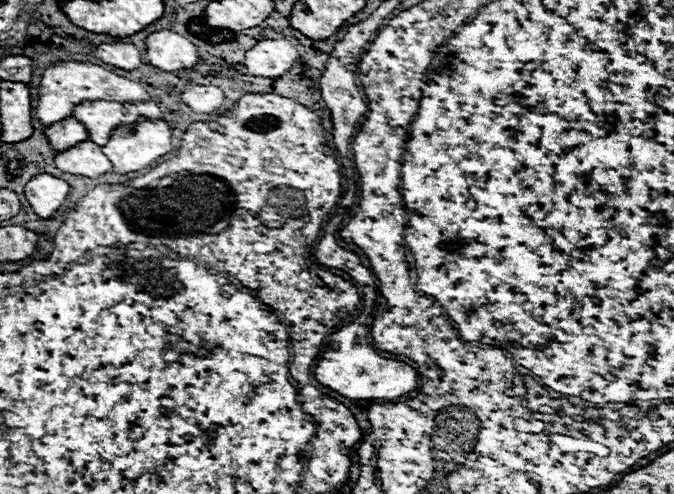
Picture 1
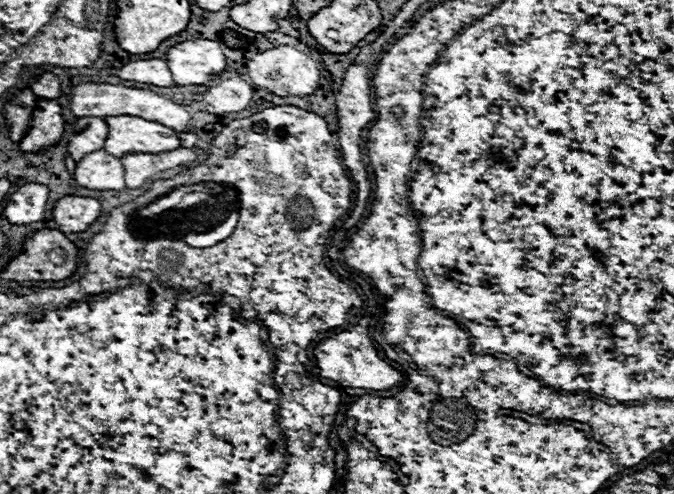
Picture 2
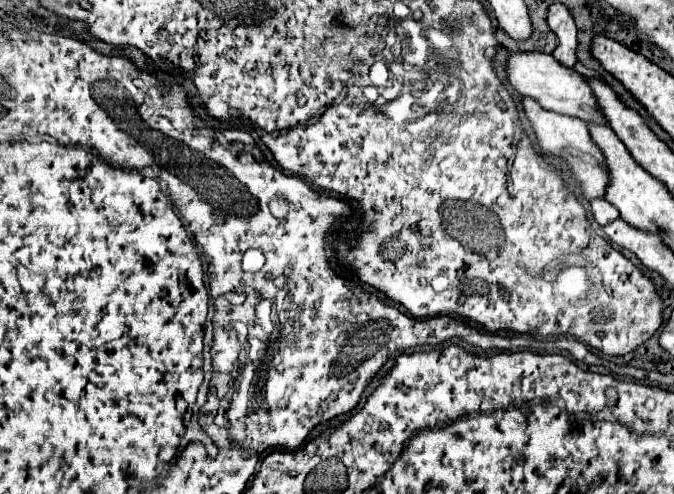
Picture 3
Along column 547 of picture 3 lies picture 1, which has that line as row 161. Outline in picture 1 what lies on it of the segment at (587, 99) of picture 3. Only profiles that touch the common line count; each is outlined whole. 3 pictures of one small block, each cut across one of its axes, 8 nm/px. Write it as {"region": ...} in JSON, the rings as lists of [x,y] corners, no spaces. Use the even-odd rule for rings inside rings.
{"region":[[[82,140],[76,146],[58,152],[54,156],[54,162],[62,172],[88,176],[88,178],[96,178],[100,174],[112,172],[112,164],[102,154],[100,146],[94,144],[92,140]]]}

